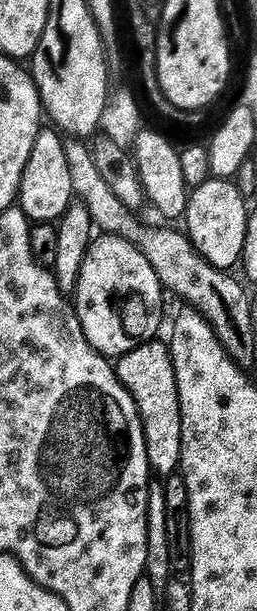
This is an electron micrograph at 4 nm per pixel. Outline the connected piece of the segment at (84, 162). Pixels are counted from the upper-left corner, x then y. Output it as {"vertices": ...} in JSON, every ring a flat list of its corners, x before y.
{"vertices":[[68,138,63,143,65,156,68,158,69,171,72,175,74,195,79,200,79,203,89,210,95,227,103,235,120,237,135,245,140,254,150,262,152,272,156,273,161,287,165,291,168,289,182,298,188,294,188,262,192,262,196,268,201,268,203,271,196,271,190,278,192,294,189,296,189,302,187,303,205,315,212,326,220,328,222,324,227,325,229,323,228,314,222,302,222,294,218,292,222,275,221,271,214,267,209,267,205,270,207,267,205,260,199,256,198,250,195,249,189,237,183,231,179,230,179,232,176,232,174,230,177,229,168,226,164,226,166,228,158,228,156,226,143,225,138,218,140,216,135,211,124,206,116,194,112,192,107,180,99,172,95,164,95,157,92,152,89,152,86,146,88,144,85,141]]}

